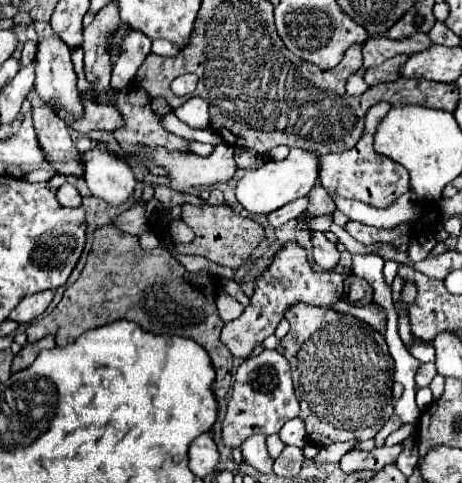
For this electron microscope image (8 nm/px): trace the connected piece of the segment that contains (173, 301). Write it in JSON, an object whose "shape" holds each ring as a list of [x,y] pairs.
{"shape":[[[98,228],[80,278],[68,286],[60,304],[48,316],[28,324],[28,342],[36,342],[56,332],[56,344],[66,346],[82,332],[120,318],[134,320],[150,332],[188,336],[202,344],[210,354],[216,368],[216,382],[212,390],[216,398],[222,400],[232,384],[232,354],[220,342],[224,322],[220,320],[216,308],[216,294],[220,290],[218,284],[218,278],[210,270],[186,272],[166,246],[158,246],[148,252],[140,246],[138,236],[106,236],[106,228]]]}

